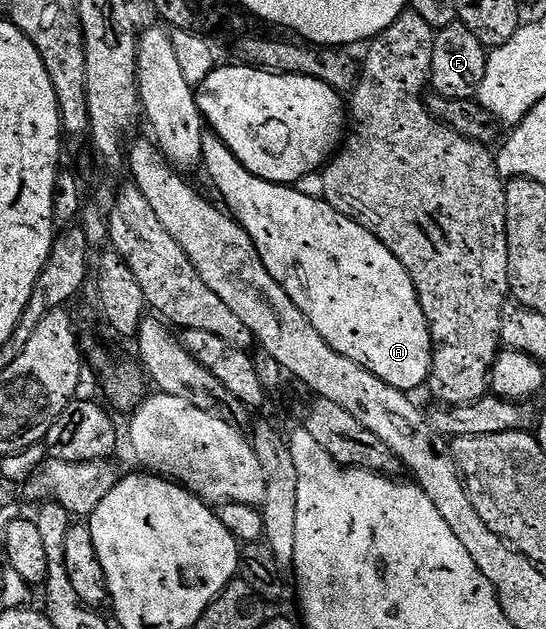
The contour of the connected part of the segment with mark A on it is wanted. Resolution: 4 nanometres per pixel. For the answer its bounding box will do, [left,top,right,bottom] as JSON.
[201,133,431,392]

